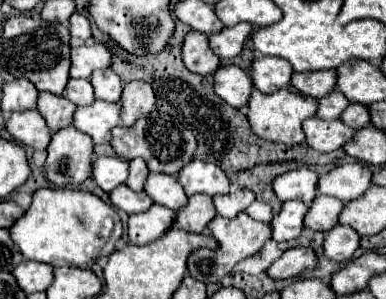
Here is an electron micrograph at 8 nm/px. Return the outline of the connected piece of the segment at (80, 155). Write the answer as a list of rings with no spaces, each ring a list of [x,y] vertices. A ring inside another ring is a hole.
[[[65,127],[53,133],[47,147],[45,175],[57,187],[79,185],[89,175],[93,143],[91,137],[77,131],[75,127]]]

